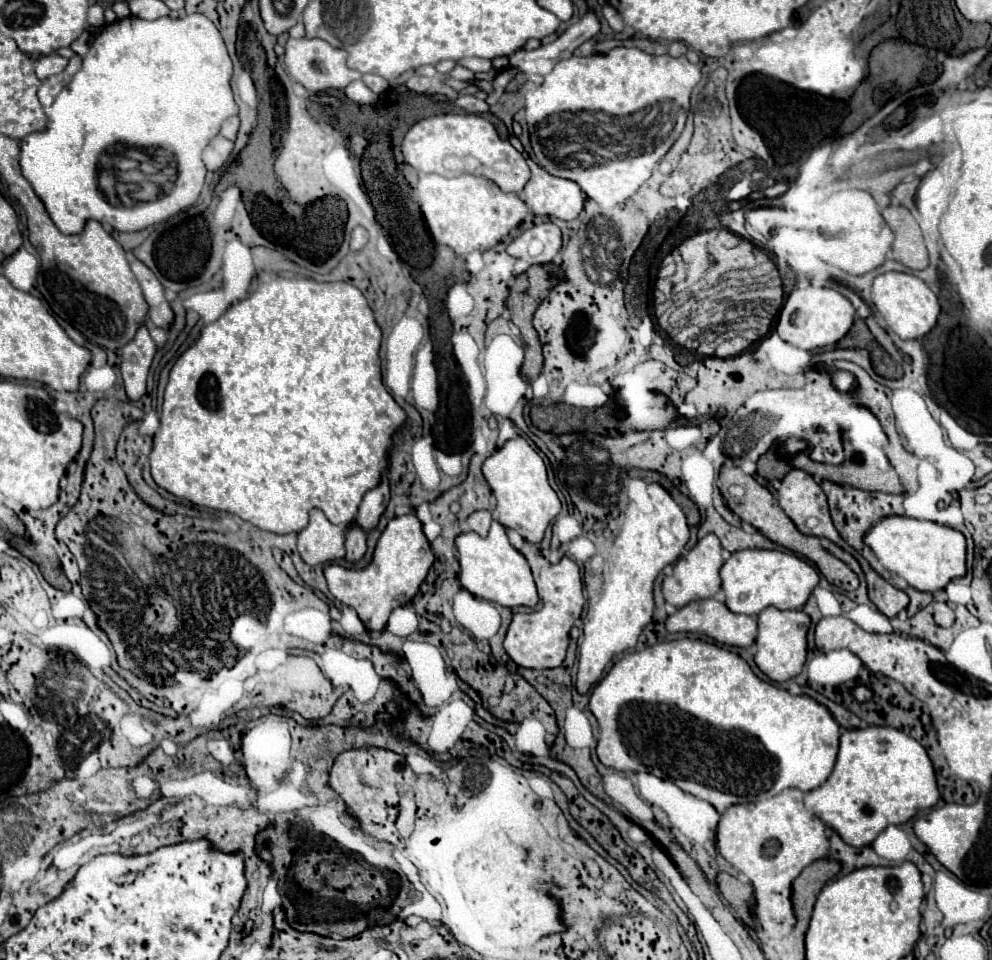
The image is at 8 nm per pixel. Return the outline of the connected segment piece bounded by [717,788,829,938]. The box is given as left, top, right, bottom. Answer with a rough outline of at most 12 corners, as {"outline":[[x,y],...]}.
{"outline":[[789,788],[729,806],[717,846],[751,880],[761,928],[795,926],[791,882],[829,852]]}

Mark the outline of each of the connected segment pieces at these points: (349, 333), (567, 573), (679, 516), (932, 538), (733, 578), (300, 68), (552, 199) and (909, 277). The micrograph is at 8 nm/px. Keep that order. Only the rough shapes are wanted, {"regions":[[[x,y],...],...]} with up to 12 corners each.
{"regions":[[[277,276],[173,364],[153,480],[349,524],[403,408],[359,288]],[[579,566],[539,574],[539,606],[515,614],[505,652],[557,668],[585,604]],[[649,484],[611,548],[609,580],[583,622],[577,692],[635,648],[653,582],[689,540],[669,492]],[[887,516],[865,544],[923,592],[965,576],[965,536]],[[737,550],[721,568],[725,604],[757,616],[803,608],[819,584],[803,558]],[[289,38],[285,68],[309,92],[343,90],[361,72],[321,38]],[[525,152],[531,178],[523,188],[537,216],[575,220],[585,204],[581,188],[551,176]],[[885,272],[873,302],[901,340],[939,318],[935,292],[917,276]]]}

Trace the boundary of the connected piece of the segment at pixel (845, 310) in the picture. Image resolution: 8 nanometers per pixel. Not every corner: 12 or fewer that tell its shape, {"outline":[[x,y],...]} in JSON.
{"outline":[[795,288],[777,332],[797,348],[837,344],[853,304],[833,288]]}

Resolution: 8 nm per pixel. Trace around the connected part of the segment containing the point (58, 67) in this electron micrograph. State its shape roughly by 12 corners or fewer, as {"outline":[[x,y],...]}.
{"outline":[[45,56],[35,62],[39,80],[59,74],[67,66],[67,58]]}

